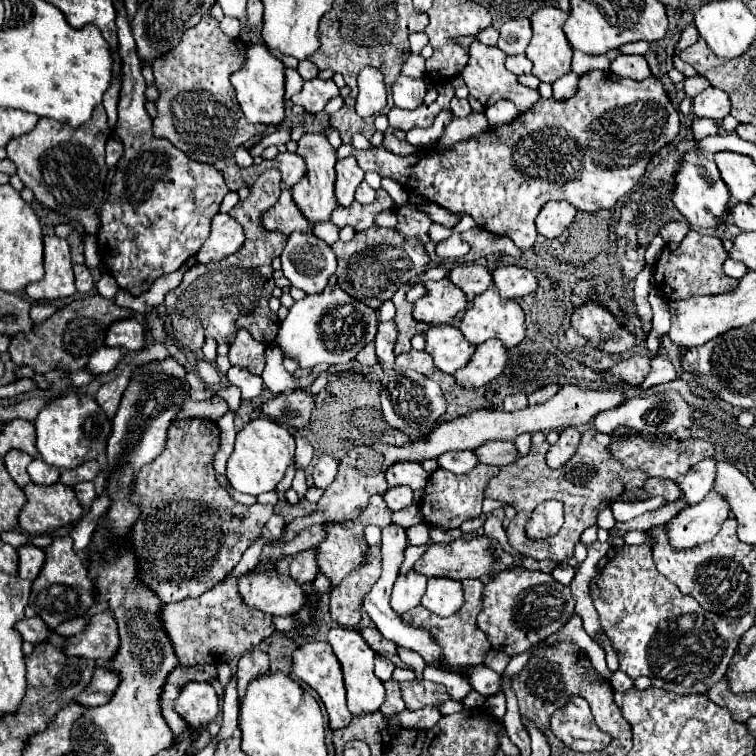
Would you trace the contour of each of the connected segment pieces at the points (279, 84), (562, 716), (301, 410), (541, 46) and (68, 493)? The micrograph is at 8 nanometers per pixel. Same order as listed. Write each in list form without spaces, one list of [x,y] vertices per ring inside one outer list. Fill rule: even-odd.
[[[254,43],[246,51],[246,61],[240,71],[230,77],[236,99],[248,123],[280,125],[284,119],[284,65],[278,57],[268,53],[270,49],[262,43]]]
[[[572,697],[568,707],[552,713],[552,731],[566,747],[580,753],[600,751],[610,743],[610,735],[594,723],[590,707],[582,697]]]
[[[304,389],[280,393],[262,405],[262,413],[284,427],[302,429],[310,421],[314,409],[314,395]]]
[[[542,7],[530,17],[534,35],[528,43],[526,57],[534,63],[532,75],[550,85],[570,71],[572,47],[562,31],[566,19],[568,13],[558,7]]]
[[[28,483],[28,487],[24,487],[24,495],[26,505],[18,513],[18,525],[28,535],[52,533],[58,527],[76,523],[84,513],[72,487],[62,483]]]

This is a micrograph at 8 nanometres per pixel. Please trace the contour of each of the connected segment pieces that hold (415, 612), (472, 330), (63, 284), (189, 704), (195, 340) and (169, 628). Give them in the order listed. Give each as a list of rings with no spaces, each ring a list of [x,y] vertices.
[[[464,579],[462,581],[462,589],[464,589],[464,605],[460,611],[456,611],[452,617],[436,617],[434,613],[430,613],[428,609],[424,609],[422,605],[420,607],[414,607],[412,611],[406,611],[402,615],[404,623],[408,625],[416,625],[416,627],[424,627],[432,633],[432,637],[438,641],[438,645],[442,647],[442,653],[444,653],[444,661],[450,665],[450,667],[464,667],[464,665],[480,665],[486,657],[486,653],[490,651],[490,641],[486,639],[484,631],[478,629],[476,625],[476,617],[480,613],[480,607],[482,607],[482,587],[484,583],[480,579]]]
[[[492,285],[472,301],[472,307],[466,309],[460,321],[460,331],[464,333],[464,339],[470,341],[472,345],[484,343],[486,339],[494,337],[494,339],[500,339],[506,349],[512,349],[524,339],[524,311],[514,299],[502,299],[496,287]]]
[[[56,235],[44,237],[44,277],[26,287],[26,295],[34,301],[50,301],[74,295],[74,273],[70,261],[70,245]]]
[[[186,683],[180,697],[174,701],[174,711],[188,723],[188,727],[198,729],[218,715],[218,695],[210,683]]]
[[[268,169],[250,185],[248,199],[238,201],[230,211],[230,215],[242,225],[242,229],[248,229],[248,239],[244,241],[244,245],[222,261],[192,265],[186,271],[182,283],[166,295],[164,305],[172,319],[174,337],[180,345],[198,351],[208,337],[214,337],[218,343],[232,343],[238,323],[242,323],[242,327],[250,331],[256,341],[268,345],[274,341],[278,333],[278,319],[274,317],[272,321],[272,311],[268,307],[274,289],[272,261],[282,253],[286,237],[280,231],[266,231],[260,225],[260,215],[268,207],[272,207],[272,201],[278,201],[278,197],[280,171]]]
[[[226,577],[198,599],[182,599],[178,603],[168,603],[164,607],[162,621],[166,633],[174,643],[180,665],[229,663],[234,658],[242,657],[274,633],[272,615],[262,611],[250,611],[240,599],[236,583],[238,579]]]

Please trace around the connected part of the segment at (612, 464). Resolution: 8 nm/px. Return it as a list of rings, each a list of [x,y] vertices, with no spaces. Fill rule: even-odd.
[[[584,431],[580,439],[580,447],[568,459],[568,463],[556,471],[546,467],[546,451],[550,443],[546,441],[544,433],[532,435],[532,445],[526,457],[516,459],[516,463],[510,463],[508,467],[500,467],[498,475],[490,479],[488,489],[484,491],[486,497],[496,499],[504,505],[512,505],[516,509],[516,517],[506,527],[508,543],[512,549],[516,549],[522,555],[530,555],[534,559],[552,559],[562,561],[566,557],[574,555],[574,545],[580,541],[580,535],[586,527],[596,525],[596,515],[602,507],[612,505],[614,501],[626,501],[630,491],[634,495],[642,493],[644,481],[648,475],[644,475],[638,469],[624,469],[608,451],[612,437],[604,433],[592,433]],[[546,499],[558,499],[564,503],[564,525],[560,531],[548,539],[530,541],[524,533],[524,525],[530,519],[530,513],[536,505],[540,505]]]

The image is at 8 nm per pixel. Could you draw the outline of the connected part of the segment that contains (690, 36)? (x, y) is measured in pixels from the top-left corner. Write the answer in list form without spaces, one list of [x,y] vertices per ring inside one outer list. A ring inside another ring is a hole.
[[[688,25],[688,27],[680,33],[680,41],[678,41],[678,45],[676,45],[676,51],[680,53],[682,49],[686,49],[688,45],[692,45],[692,43],[696,43],[696,41],[698,41],[698,31],[696,31],[694,25]]]

